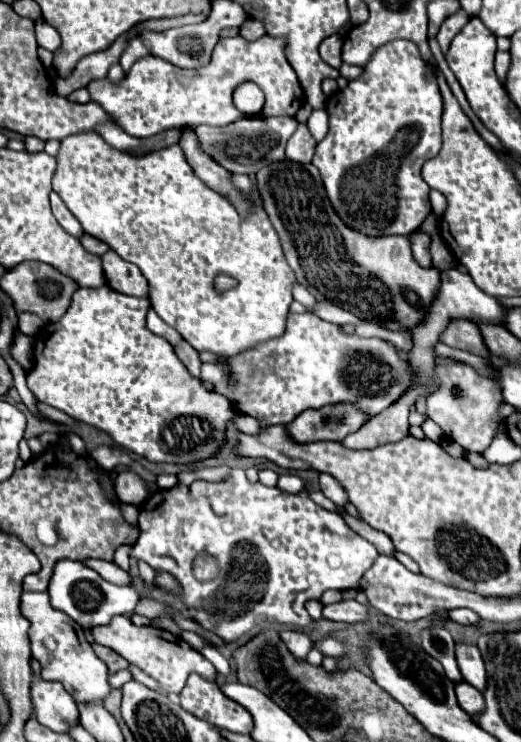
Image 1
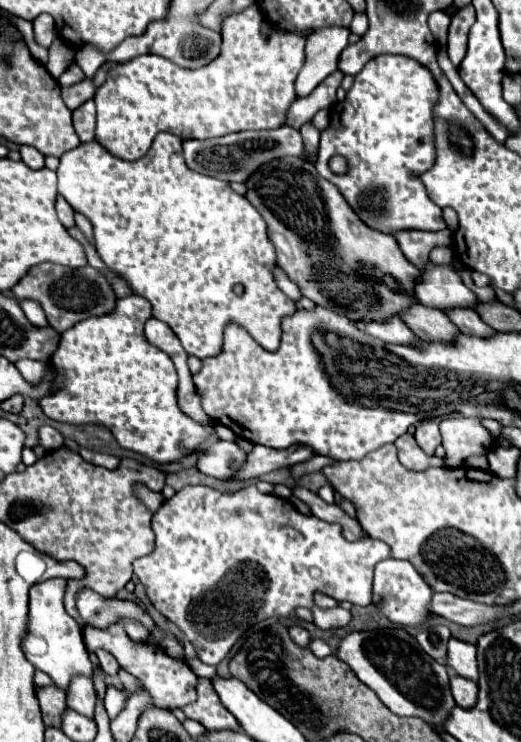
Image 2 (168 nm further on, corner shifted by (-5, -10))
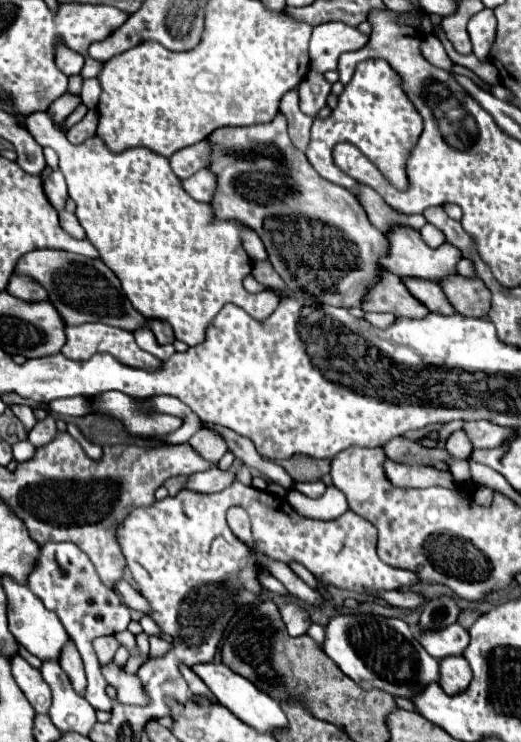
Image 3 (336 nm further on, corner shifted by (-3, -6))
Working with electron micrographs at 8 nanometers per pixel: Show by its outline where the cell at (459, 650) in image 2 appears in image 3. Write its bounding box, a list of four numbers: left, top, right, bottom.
[417,623,469,659]

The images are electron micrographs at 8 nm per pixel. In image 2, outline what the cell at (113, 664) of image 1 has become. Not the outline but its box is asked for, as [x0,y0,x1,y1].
[95,649,121,677]

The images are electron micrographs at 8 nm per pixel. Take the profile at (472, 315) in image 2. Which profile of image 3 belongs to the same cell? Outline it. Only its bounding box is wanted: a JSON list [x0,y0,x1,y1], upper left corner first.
[403,279,455,315]

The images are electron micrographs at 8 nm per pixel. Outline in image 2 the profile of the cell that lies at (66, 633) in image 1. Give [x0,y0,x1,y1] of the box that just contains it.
[23,579,95,689]

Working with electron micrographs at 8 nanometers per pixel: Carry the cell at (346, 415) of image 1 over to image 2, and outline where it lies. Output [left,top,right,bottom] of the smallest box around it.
[237,445,315,479]

